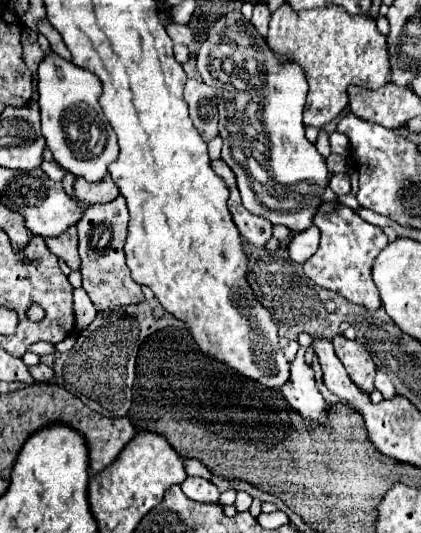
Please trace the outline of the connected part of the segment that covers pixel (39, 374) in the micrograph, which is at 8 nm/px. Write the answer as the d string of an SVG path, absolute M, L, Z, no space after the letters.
M37 364L37 366L31 366L29 370L37 382L49 382L51 376L55 376L55 370L47 364Z

